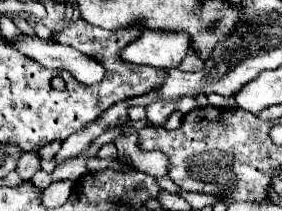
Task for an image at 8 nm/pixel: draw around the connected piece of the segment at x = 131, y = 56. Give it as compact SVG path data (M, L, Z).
M147 29L139 39L123 49L123 59L135 65L151 65L161 69L177 67L191 51L191 37L185 31Z

